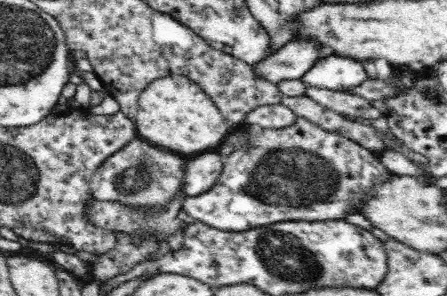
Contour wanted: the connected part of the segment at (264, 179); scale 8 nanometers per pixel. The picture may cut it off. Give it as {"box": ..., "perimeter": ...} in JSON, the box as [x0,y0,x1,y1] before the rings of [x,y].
{"box":[182,115,394,231],"perimeter":[[[295,115],[294,120],[288,126],[282,128],[259,128],[258,126],[250,125],[245,126],[244,129],[246,130],[246,140],[240,146],[233,148],[224,157],[223,169],[217,183],[214,183],[214,186],[209,191],[204,191],[202,194],[185,196],[182,205],[183,215],[189,215],[196,220],[203,220],[203,222],[225,231],[245,231],[263,224],[282,222],[283,220],[313,222],[326,219],[345,219],[351,213],[363,214],[363,209],[365,209],[363,205],[367,201],[371,201],[371,197],[373,197],[371,193],[375,191],[375,187],[379,187],[379,185],[383,185],[383,183],[393,179],[394,174],[381,163],[381,149],[369,150],[369,148],[363,147],[359,142],[347,138],[347,135],[343,134],[343,132],[327,130],[327,128],[307,120],[305,116]]]}

